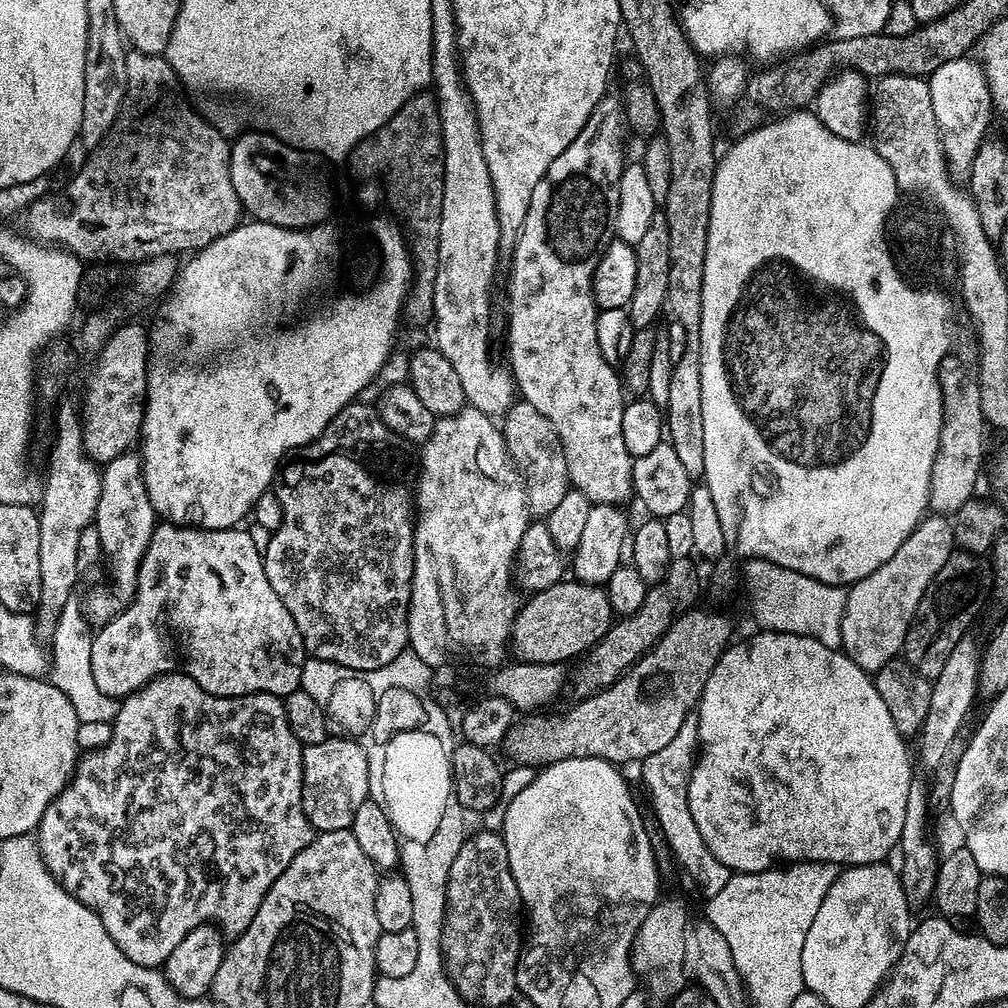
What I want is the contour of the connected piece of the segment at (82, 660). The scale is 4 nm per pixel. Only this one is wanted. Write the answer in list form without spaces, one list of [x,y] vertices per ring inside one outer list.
[[[74,596],[69,597],[58,616],[58,622],[55,623],[50,637],[51,667],[48,678],[62,694],[66,694],[66,698],[74,706],[76,719],[84,726],[104,722],[105,724],[111,723],[119,708],[119,701],[115,697],[102,694],[98,686],[95,685],[90,663],[93,635],[91,623],[85,616],[79,599]]]

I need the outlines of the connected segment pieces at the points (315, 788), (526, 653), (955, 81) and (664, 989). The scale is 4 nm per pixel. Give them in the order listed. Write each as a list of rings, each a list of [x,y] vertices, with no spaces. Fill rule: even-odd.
[[[335,735],[305,747],[302,754],[302,810],[317,833],[351,829],[358,806],[370,796],[367,750],[359,739]]]
[[[565,578],[559,584],[550,586],[541,592],[533,592],[528,600],[519,605],[516,621],[512,623],[512,638],[510,648],[517,652],[519,659],[526,663],[558,663],[568,662],[571,656],[580,658],[589,648],[606,635],[614,623],[614,613],[610,606],[610,598],[603,587],[594,584],[584,584],[575,578]]]
[[[968,56],[960,57],[940,66],[932,72],[927,81],[943,154],[956,148],[956,164],[960,164],[960,160],[968,160],[969,168],[973,165],[974,156],[987,135],[990,120],[994,118],[992,95],[985,72],[979,61]]]
[[[672,896],[657,900],[649,914],[643,919],[632,943],[632,967],[641,977],[650,978],[654,995],[670,998],[687,987],[688,976],[685,972],[685,942],[687,940],[688,921],[683,902]]]

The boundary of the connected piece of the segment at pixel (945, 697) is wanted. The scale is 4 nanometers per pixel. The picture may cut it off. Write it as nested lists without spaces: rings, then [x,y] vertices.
[[[965,638],[950,650],[950,658],[946,658],[946,666],[942,666],[942,674],[932,681],[930,694],[930,711],[926,714],[926,722],[922,722],[918,733],[920,740],[920,760],[928,768],[936,768],[944,760],[944,755],[952,748],[972,702],[977,699],[980,680],[980,658],[982,652],[972,638]]]

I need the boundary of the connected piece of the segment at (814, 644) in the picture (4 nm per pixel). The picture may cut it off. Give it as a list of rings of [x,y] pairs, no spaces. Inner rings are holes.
[[[760,630],[757,631],[757,633],[757,636],[752,636],[749,640],[742,641],[741,644],[736,642],[725,648],[700,695],[700,702],[698,705],[698,730],[700,731],[698,755],[693,763],[692,777],[688,783],[690,814],[694,818],[695,824],[698,826],[698,834],[702,834],[706,846],[710,846],[710,854],[714,854],[714,858],[718,858],[718,862],[722,862],[722,866],[726,866],[729,873],[732,874],[737,872],[764,872],[767,868],[779,865],[781,862],[795,862],[798,860],[817,860],[818,862],[830,862],[831,864],[838,864],[841,866],[887,861],[889,859],[887,856],[890,855],[891,852],[893,855],[894,849],[900,842],[902,822],[906,819],[906,802],[910,798],[910,786],[914,779],[914,773],[912,773],[912,760],[908,757],[909,741],[898,730],[898,726],[894,726],[894,718],[890,718],[890,710],[886,710],[886,702],[882,702],[882,694],[878,694],[875,679],[873,679],[869,673],[859,668],[859,666],[840,648],[827,648],[826,646],[822,646],[822,642],[818,642],[814,638],[799,636],[798,634],[770,632],[767,630]]]

